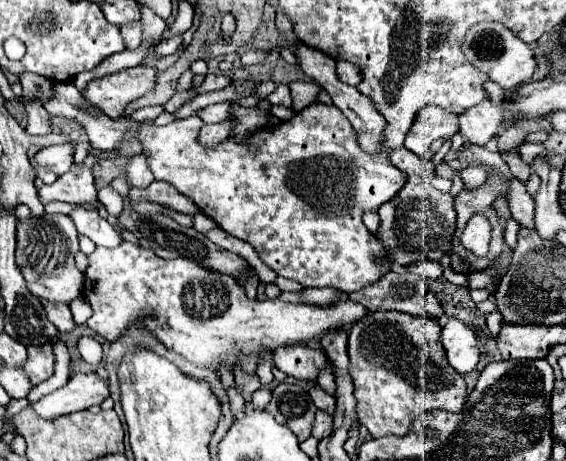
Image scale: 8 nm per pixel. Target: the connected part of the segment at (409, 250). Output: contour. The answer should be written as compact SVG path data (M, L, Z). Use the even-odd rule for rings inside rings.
M397 149L389 153L395 167L399 167L407 175L405 187L393 197L389 203L379 207L381 227L379 227L379 239L389 247L389 257L393 261L393 269L413 265L421 259L433 259L439 261L443 253L449 251L451 237L455 231L455 209L453 209L453 197L451 193L437 191L425 169L425 161L409 153L407 149ZM445 209L451 209L449 213Z

